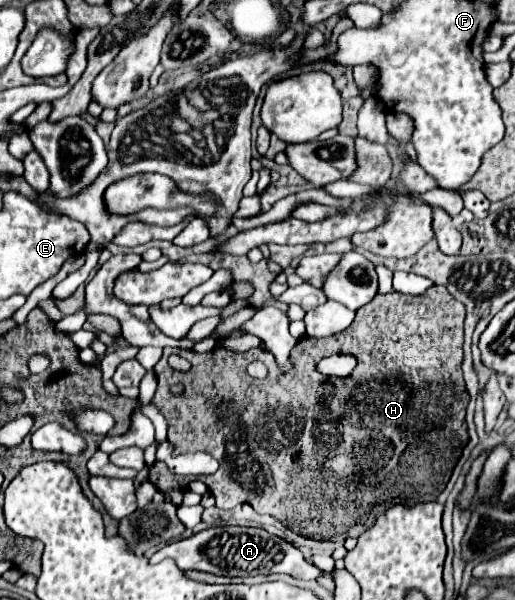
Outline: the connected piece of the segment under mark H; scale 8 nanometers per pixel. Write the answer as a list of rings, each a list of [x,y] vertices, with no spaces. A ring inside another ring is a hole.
[[[432,285],[418,297],[396,291],[376,295],[368,305],[356,311],[354,323],[342,333],[324,339],[300,339],[290,353],[294,369],[286,373],[280,371],[276,357],[262,349],[236,353],[214,347],[208,353],[196,353],[192,349],[164,347],[164,355],[156,365],[158,391],[154,403],[168,419],[168,441],[174,445],[174,455],[206,451],[220,463],[216,473],[200,477],[216,497],[220,509],[250,503],[258,513],[268,513],[294,529],[294,533],[310,539],[334,541],[338,537],[360,537],[374,525],[378,515],[398,503],[414,505],[434,501],[446,487],[456,459],[468,443],[464,415],[470,397],[460,371],[464,317],[464,305],[456,301],[444,285]],[[172,353],[188,359],[192,369],[186,373],[174,371],[168,365]],[[332,353],[350,353],[356,357],[358,363],[350,377],[330,379],[316,371],[316,363]],[[252,361],[262,361],[268,367],[266,379],[258,381],[246,373],[246,365]],[[176,383],[184,385],[182,395],[170,393],[170,387]],[[448,385],[454,389],[452,395],[446,395]],[[276,405],[288,405],[284,413],[286,419],[276,419]],[[300,431],[314,435],[314,443],[306,441],[302,445],[308,461],[300,459]]]

